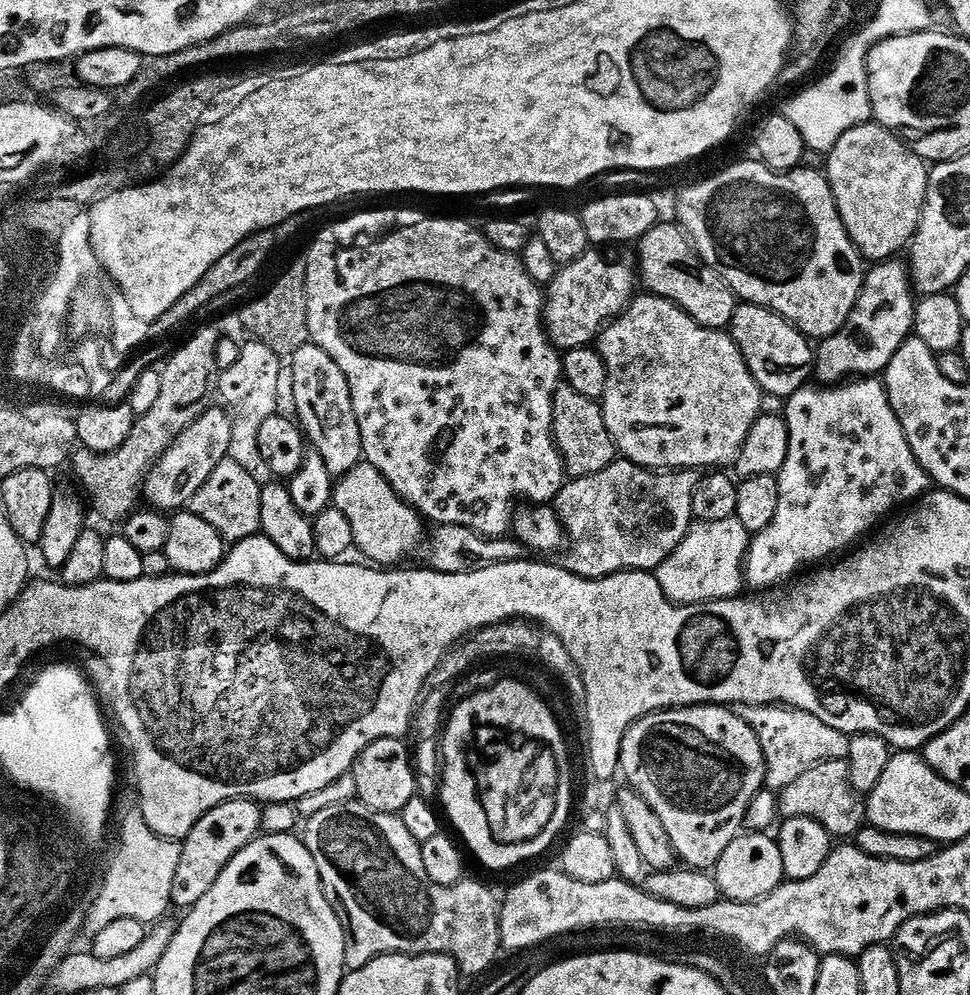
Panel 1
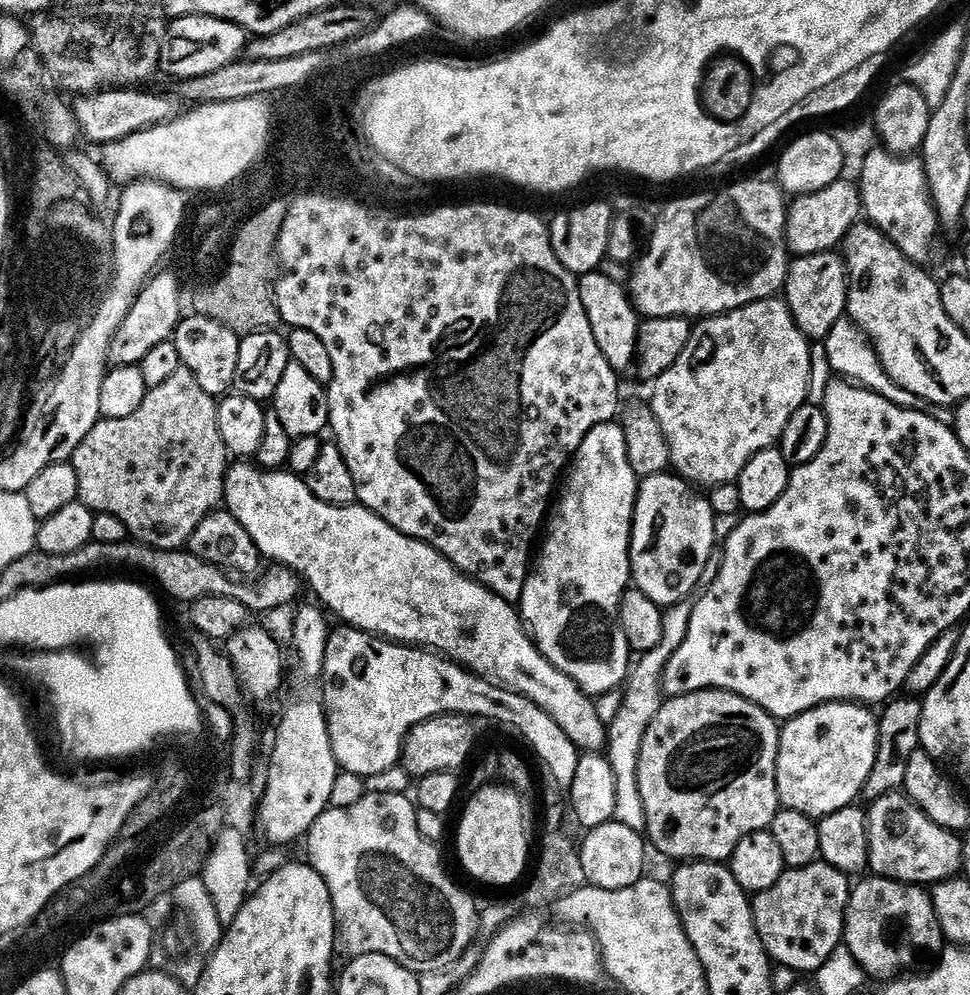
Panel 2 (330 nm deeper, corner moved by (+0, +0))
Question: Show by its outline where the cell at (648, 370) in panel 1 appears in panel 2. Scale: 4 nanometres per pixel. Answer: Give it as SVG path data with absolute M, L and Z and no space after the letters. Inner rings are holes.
M783 299L759 300L733 312L701 319L674 366L655 380L656 389L650 395L652 409L670 446L675 475L696 486L735 482L754 454L779 441L793 410L809 399L811 381L812 344L798 330Z

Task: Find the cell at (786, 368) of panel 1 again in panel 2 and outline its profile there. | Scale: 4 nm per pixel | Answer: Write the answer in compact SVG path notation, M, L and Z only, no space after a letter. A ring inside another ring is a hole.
M831 251L796 256L788 265L782 299L791 310L798 330L812 342L824 341L832 327L846 316L850 273L845 257L836 255L840 254Z

